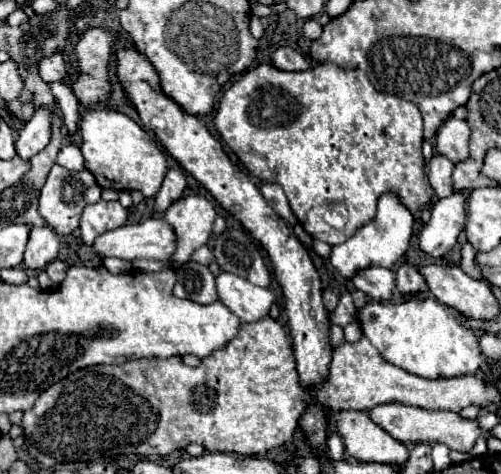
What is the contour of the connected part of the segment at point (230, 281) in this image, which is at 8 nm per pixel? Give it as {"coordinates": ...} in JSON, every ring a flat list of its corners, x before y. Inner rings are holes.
{"coordinates":[[220,273,216,277,218,299,234,313,242,323,254,323,270,313,276,301,276,293,270,287,252,285,232,273]]}

